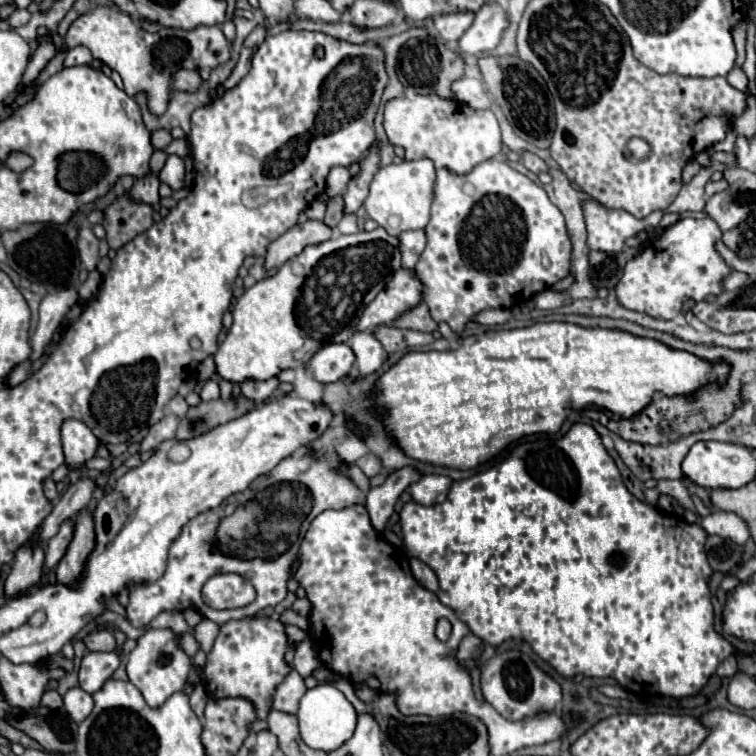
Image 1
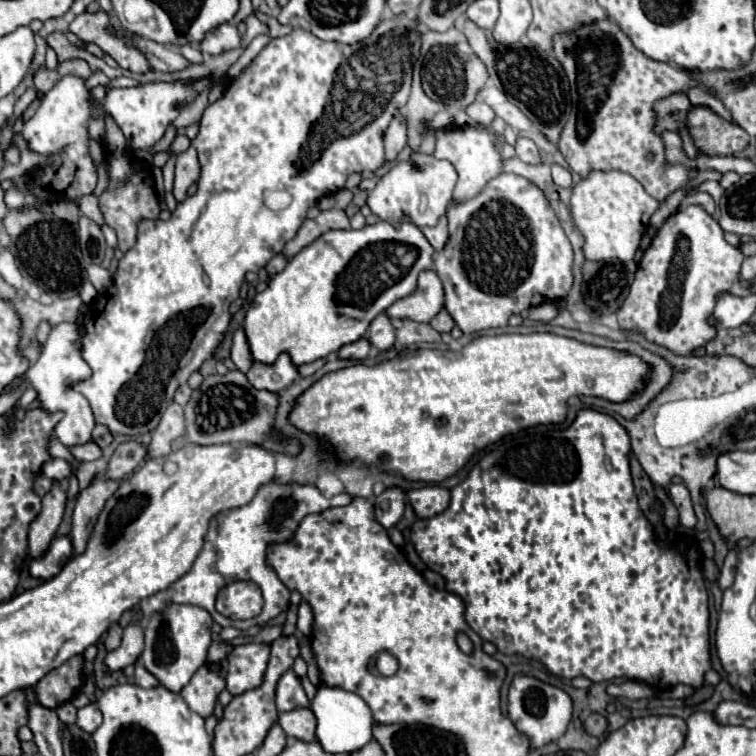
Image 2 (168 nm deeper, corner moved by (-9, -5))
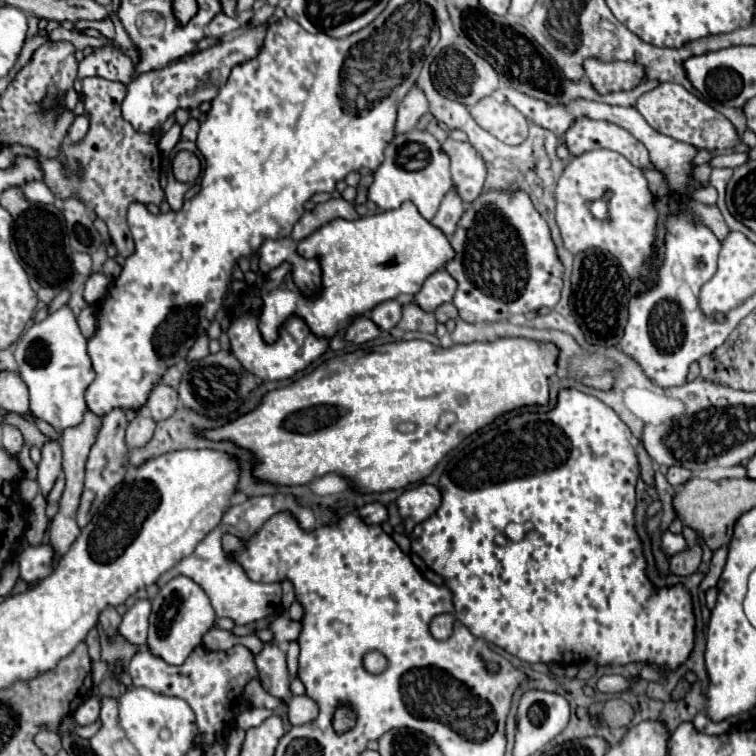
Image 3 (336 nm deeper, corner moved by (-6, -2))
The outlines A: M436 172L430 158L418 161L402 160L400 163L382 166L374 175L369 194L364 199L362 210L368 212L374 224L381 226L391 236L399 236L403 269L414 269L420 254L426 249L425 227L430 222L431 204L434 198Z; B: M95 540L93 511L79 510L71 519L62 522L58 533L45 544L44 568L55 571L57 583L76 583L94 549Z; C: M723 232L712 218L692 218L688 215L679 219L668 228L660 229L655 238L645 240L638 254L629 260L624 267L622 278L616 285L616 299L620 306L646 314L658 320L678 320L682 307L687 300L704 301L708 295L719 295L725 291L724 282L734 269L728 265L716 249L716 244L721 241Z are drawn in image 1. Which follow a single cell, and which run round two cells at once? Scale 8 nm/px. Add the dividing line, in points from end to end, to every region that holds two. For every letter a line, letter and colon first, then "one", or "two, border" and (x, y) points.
A: two, border (424, 229), (406, 229), (399, 237)
B: two, border (71, 519), (70, 521), (73, 526), (71, 538), (54, 569)
C: one

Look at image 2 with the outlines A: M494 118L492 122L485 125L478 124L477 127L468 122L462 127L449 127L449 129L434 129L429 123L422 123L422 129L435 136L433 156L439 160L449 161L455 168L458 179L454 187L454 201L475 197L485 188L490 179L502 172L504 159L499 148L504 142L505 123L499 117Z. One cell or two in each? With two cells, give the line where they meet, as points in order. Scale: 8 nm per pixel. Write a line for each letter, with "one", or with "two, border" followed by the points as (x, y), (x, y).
A: one

